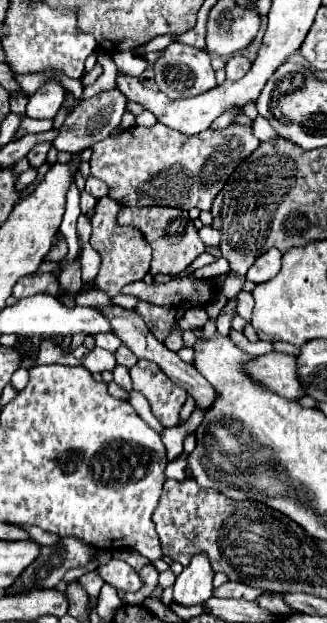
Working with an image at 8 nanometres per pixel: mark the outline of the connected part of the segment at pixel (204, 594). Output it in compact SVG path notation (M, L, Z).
M204 553L194 555L190 565L176 577L174 583L174 601L180 605L202 605L212 597L212 577L214 571Z

